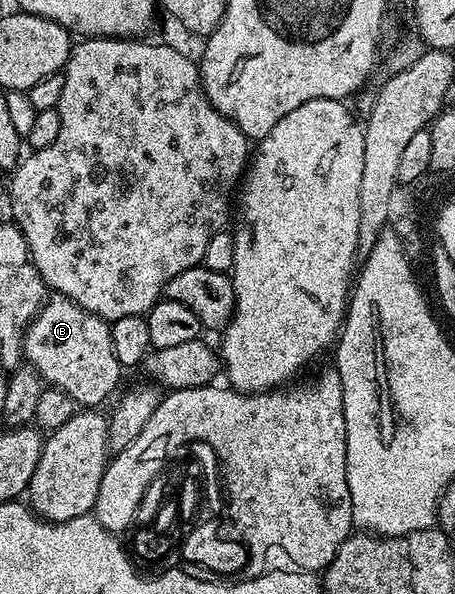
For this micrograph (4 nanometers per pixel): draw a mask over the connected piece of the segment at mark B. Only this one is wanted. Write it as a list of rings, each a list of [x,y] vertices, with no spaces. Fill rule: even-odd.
[[[53,293],[46,298],[45,306],[37,312],[25,330],[23,355],[28,366],[32,367],[46,384],[63,389],[63,393],[71,393],[71,397],[81,409],[100,408],[100,403],[122,386],[120,383],[123,368],[119,357],[115,357],[115,349],[111,345],[109,323],[97,315],[87,313],[66,295]]]

